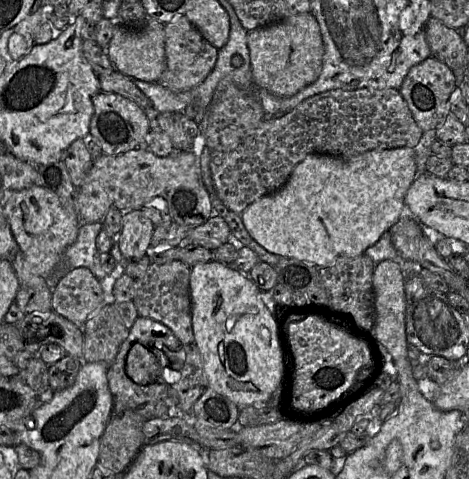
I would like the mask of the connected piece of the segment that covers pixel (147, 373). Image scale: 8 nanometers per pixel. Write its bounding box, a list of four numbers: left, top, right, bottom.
[126,343,159,385]

